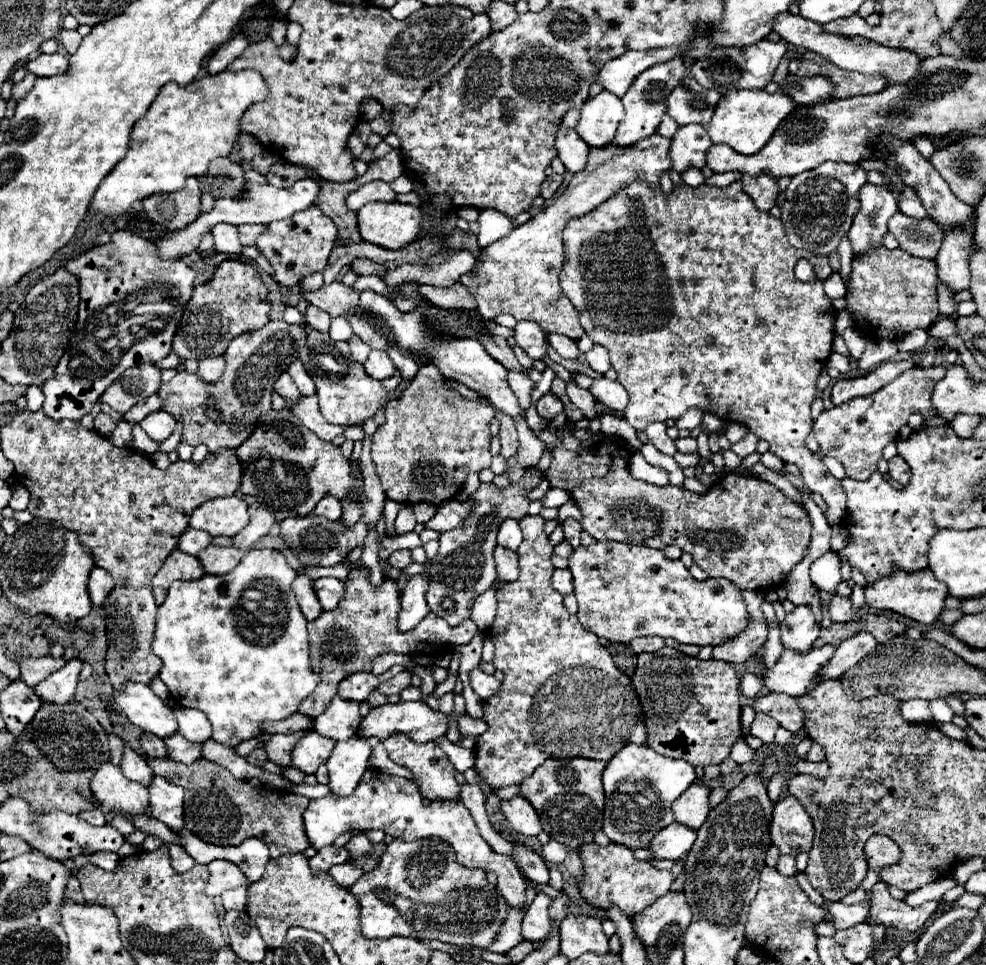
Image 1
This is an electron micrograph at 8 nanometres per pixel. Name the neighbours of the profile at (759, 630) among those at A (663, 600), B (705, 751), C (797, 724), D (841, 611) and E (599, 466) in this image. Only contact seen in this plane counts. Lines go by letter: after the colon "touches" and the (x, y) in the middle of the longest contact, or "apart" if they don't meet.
A: touches (745, 626)
B: touches (724, 661)
C: apart
D: apart
E: touches (754, 590)

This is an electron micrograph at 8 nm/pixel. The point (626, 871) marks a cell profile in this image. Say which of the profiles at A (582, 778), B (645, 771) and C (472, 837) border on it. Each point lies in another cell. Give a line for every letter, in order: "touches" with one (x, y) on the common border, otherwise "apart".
A: touches (583, 843)
B: touches (623, 845)
C: apart

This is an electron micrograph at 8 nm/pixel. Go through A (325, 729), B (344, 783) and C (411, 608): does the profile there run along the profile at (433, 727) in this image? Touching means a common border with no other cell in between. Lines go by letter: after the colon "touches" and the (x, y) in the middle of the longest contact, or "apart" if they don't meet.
A: touches (358, 726)
B: touches (361, 737)
C: apart

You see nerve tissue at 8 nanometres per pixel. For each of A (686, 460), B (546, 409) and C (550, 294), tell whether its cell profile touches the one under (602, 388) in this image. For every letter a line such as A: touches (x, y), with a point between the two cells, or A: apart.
A: apart
B: apart
C: apart

